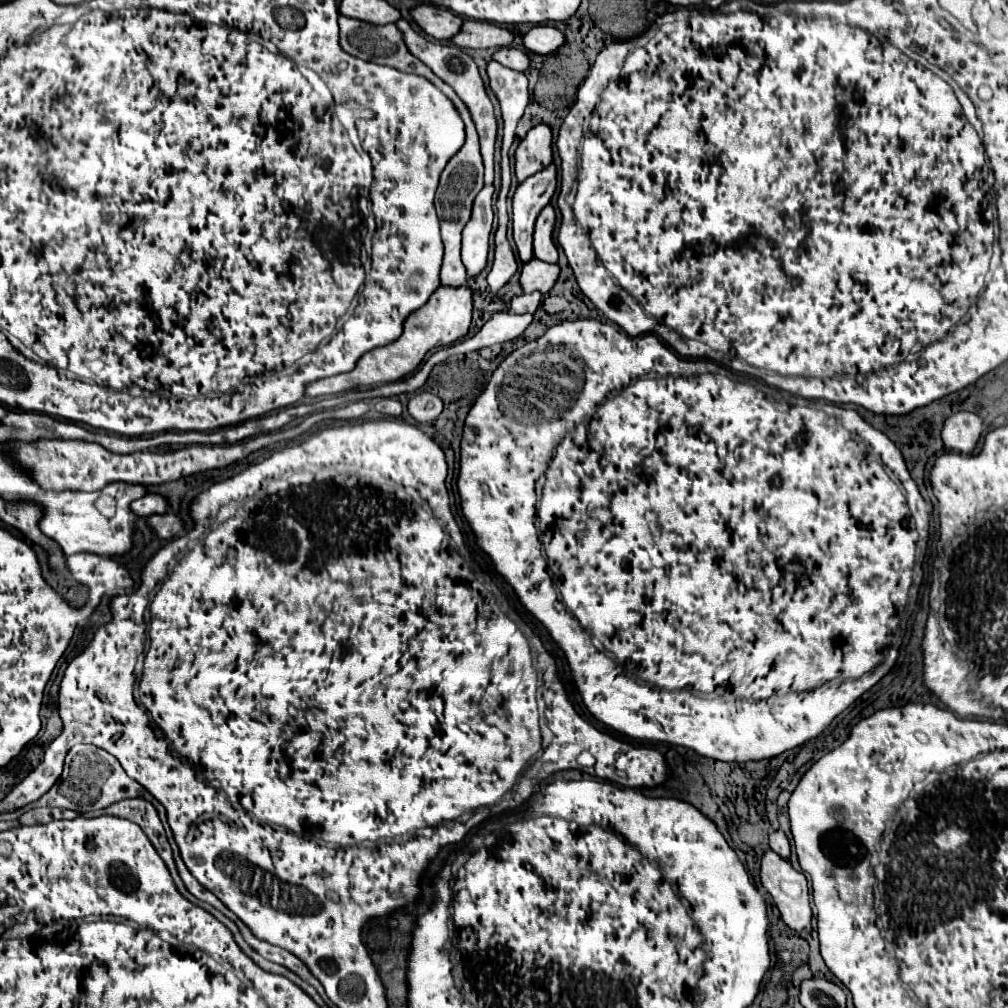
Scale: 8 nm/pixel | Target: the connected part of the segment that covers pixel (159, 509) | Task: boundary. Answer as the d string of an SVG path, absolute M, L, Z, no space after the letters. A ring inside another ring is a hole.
M148 493L144 497L140 497L138 501L134 501L132 505L132 511L142 515L142 517L150 517L150 515L156 515L156 513L166 513L168 509L168 499L160 493Z

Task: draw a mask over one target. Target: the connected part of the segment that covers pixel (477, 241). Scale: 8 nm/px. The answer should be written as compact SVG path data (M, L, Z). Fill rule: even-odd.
M494 185L482 188L474 199L472 217L462 231L462 263L466 265L468 277L478 275L486 267L494 220L493 195Z

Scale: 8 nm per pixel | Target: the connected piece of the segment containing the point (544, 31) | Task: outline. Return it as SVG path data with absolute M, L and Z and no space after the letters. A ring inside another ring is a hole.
M536 25L524 35L524 47L532 53L548 55L552 51L558 51L566 43L566 37L562 31L550 25Z

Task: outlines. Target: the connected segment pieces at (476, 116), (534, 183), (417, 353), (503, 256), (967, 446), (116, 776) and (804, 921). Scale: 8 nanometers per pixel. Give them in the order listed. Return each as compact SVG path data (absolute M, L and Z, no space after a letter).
M400 19L396 23L400 27L400 31L404 33L404 41L410 49L412 55L416 55L422 63L426 63L442 81L446 81L458 95L460 99L468 105L470 113L472 113L472 119L476 123L476 129L478 129L478 135L480 135L480 147L482 147L482 157L484 157L484 181L486 185L490 185L494 181L494 143L496 143L496 131L498 131L498 123L496 123L496 117L494 117L494 107L492 107L492 101L486 93L486 87L484 87L484 81L480 77L480 71L478 71L478 65L474 63L474 59L460 47L448 43L448 41L434 41L434 39L428 39L426 35L422 35L420 31L416 31L408 19Z
M556 165L544 167L542 171L530 175L522 181L512 197L512 229L514 229L514 243L518 249L518 257L522 263L534 257L532 253L532 233L534 221L542 207L550 203L556 191Z
M438 287L432 297L428 299L428 303L424 307L420 307L418 311L410 313L408 319L404 321L404 333L390 345L378 347L368 351L366 355L360 357L360 361L356 363L356 367L350 373L342 373L342 375L334 375L334 377L326 377L322 381L310 383L306 389L308 397L324 397L324 395L336 395L348 389L356 389L356 387L370 387L370 385L378 385L378 383L390 383L390 381L398 381L406 375L410 375L424 359L424 355L434 349L434 347L446 347L458 339L462 339L472 323L472 289L470 287Z
M502 205L498 211L498 229L494 233L494 265L488 273L488 285L492 291L498 291L502 285L506 285L512 279L512 275L518 271L516 255L506 237L506 223L508 223L508 213L506 207Z
M960 411L950 415L944 421L942 439L948 449L954 449L962 455L970 455L980 441L980 435L984 431L984 421L968 411Z
M74 745L66 755L66 765L60 775L60 779L54 783L54 787L46 793L50 807L62 807L72 809L78 813L88 813L96 809L106 809L112 803L118 803L128 797L144 797L146 789L130 779L116 757L106 753L104 749L98 749L94 745Z
M768 849L762 859L760 879L764 889L772 895L784 923L794 931L808 929L812 921L812 907L806 877L792 869L790 861L784 861Z

